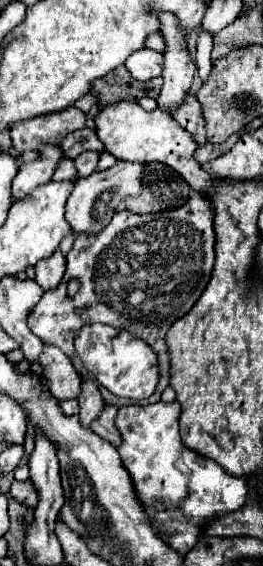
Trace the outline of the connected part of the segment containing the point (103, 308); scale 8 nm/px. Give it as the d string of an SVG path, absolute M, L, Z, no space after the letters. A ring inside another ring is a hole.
M192 191L190 199L188 199L188 203L186 203L184 207L172 209L172 211L162 211L162 213L152 213L152 215L138 215L138 213L132 213L132 211L128 211L128 209L116 211L114 217L112 217L112 223L110 223L102 233L98 233L98 235L78 235L78 237L74 239L74 247L72 247L70 253L66 255L66 261L68 261L68 263L66 263L66 273L64 273L64 277L62 277L62 283L58 283L58 287L54 287L54 289L50 289L50 291L46 291L46 293L42 295L42 299L38 301L38 305L36 305L36 307L30 311L30 315L28 315L28 327L30 327L30 331L32 331L34 335L38 335L44 343L50 343L50 345L60 347L60 349L72 359L74 367L80 365L80 359L78 359L76 349L74 349L74 333L76 333L80 327L84 327L84 325L88 325L88 323L106 323L106 325L114 325L114 327L120 327L120 329L128 329L132 335L138 335L138 337L144 339L146 343L152 343L154 353L158 355L160 363L164 363L164 369L170 371L168 347L166 347L166 339L164 339L164 337L166 337L170 325L172 325L176 319L184 317L184 315L192 309L192 305L200 299L202 291L206 289L206 285L208 285L208 281L210 281L212 267L214 267L214 243L216 243L216 235L214 235L214 227L212 227L212 205L210 205L210 201L208 201L206 197L198 195L196 191ZM72 277L76 277L76 279L82 281L82 289L80 289L74 297L68 297L68 293L66 293L66 283L68 283Z

